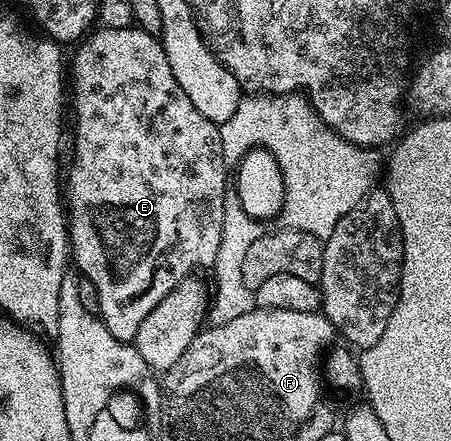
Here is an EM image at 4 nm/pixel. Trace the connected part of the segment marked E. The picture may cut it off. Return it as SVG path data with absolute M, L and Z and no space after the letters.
M134 25L126 26L125 28L95 28L74 47L74 50L75 55L72 58L70 55L69 58L69 106L70 109L71 106L75 109L75 159L71 162L71 171L68 174L66 171L65 174L65 214L69 219L69 254L73 259L74 265L75 262L79 265L77 267L78 273L84 279L92 281L93 287L97 288L97 295L100 300L99 317L103 319L105 328L109 328L109 332L113 332L113 336L117 336L117 340L134 343L145 316L149 316L149 312L153 312L153 308L157 308L157 304L161 304L161 300L165 300L165 296L169 296L169 292L173 292L173 288L177 288L177 284L181 284L187 278L192 277L198 271L195 270L198 266L214 267L217 248L221 248L221 224L225 216L225 200L229 193L229 174L227 178L229 166L228 163L223 161L219 126L213 120L205 120L205 116L201 116L201 112L197 112L197 108L193 108L193 100L189 100L189 96L185 96L181 84L177 84L177 76L173 76L173 68L169 68L169 60L163 51L162 41L156 35L140 30Z

